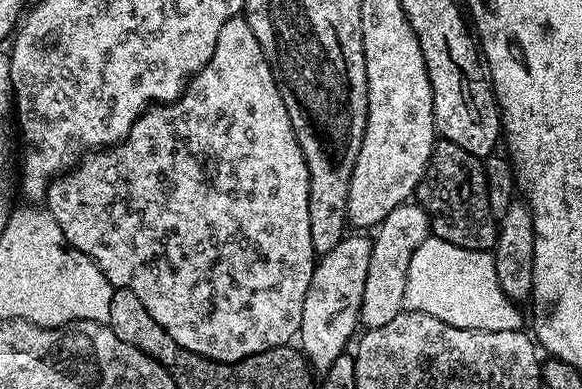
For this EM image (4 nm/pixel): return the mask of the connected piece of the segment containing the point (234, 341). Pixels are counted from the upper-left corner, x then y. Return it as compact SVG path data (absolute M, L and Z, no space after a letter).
M245 17L228 20L228 24L220 28L212 60L208 60L202 71L190 79L176 101L151 105L132 124L126 138L114 146L95 149L85 157L51 182L46 189L45 209L54 217L54 222L60 224L60 232L64 232L67 244L91 258L100 272L104 272L111 286L133 292L140 304L148 308L148 316L152 316L152 320L156 320L156 324L160 324L160 328L164 328L176 344L188 348L188 352L196 352L217 362L239 362L253 354L293 343L299 337L300 316L304 316L304 296L308 296L308 284L312 284L316 261L308 229L308 164L296 140L292 120L288 120L288 108L284 108L278 79L270 70L268 60Z

